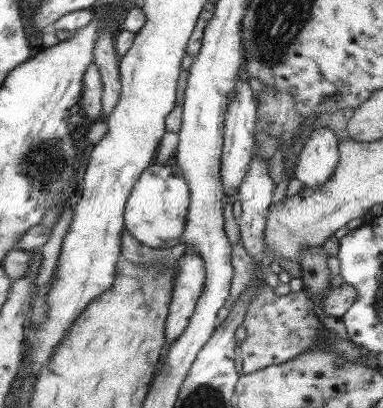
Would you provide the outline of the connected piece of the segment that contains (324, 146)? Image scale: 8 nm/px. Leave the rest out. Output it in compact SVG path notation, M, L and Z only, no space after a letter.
M313 128L297 158L294 178L306 188L318 190L332 178L340 161L339 148L337 135L331 129Z

